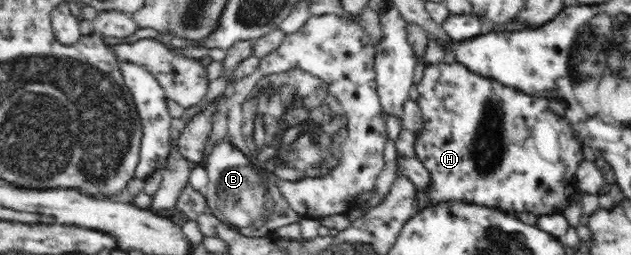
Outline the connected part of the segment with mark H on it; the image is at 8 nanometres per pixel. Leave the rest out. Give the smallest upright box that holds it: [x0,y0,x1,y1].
[415,61,585,217]

